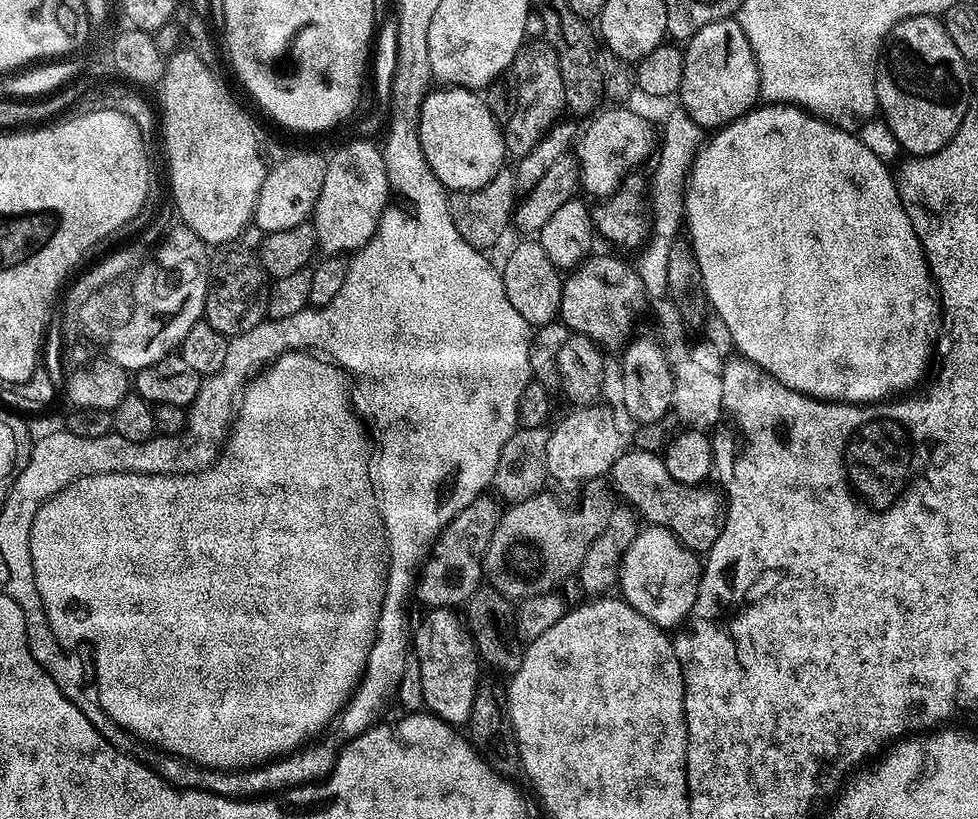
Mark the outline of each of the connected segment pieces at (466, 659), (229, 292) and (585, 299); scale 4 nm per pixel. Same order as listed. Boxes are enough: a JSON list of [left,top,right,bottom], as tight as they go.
[[413,609,480,726],[203,246,269,337],[559,255,646,350]]

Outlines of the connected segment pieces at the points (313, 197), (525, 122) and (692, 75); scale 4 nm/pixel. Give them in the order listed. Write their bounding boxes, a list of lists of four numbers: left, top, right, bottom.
[[252,152,327,234],[503,38,565,158],[678,18,761,130]]

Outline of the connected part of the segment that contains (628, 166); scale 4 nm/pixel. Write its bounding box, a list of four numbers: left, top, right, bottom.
[574,106,658,198]

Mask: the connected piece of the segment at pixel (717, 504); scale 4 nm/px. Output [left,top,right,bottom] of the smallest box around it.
[610,451,725,554]

